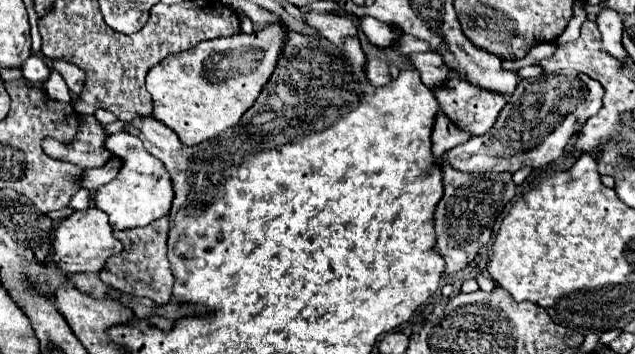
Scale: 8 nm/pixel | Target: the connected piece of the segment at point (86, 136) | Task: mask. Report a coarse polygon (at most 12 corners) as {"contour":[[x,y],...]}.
{"contour":[[81,116],[73,144],[45,138],[55,160],[99,168],[111,158],[95,116]]}

